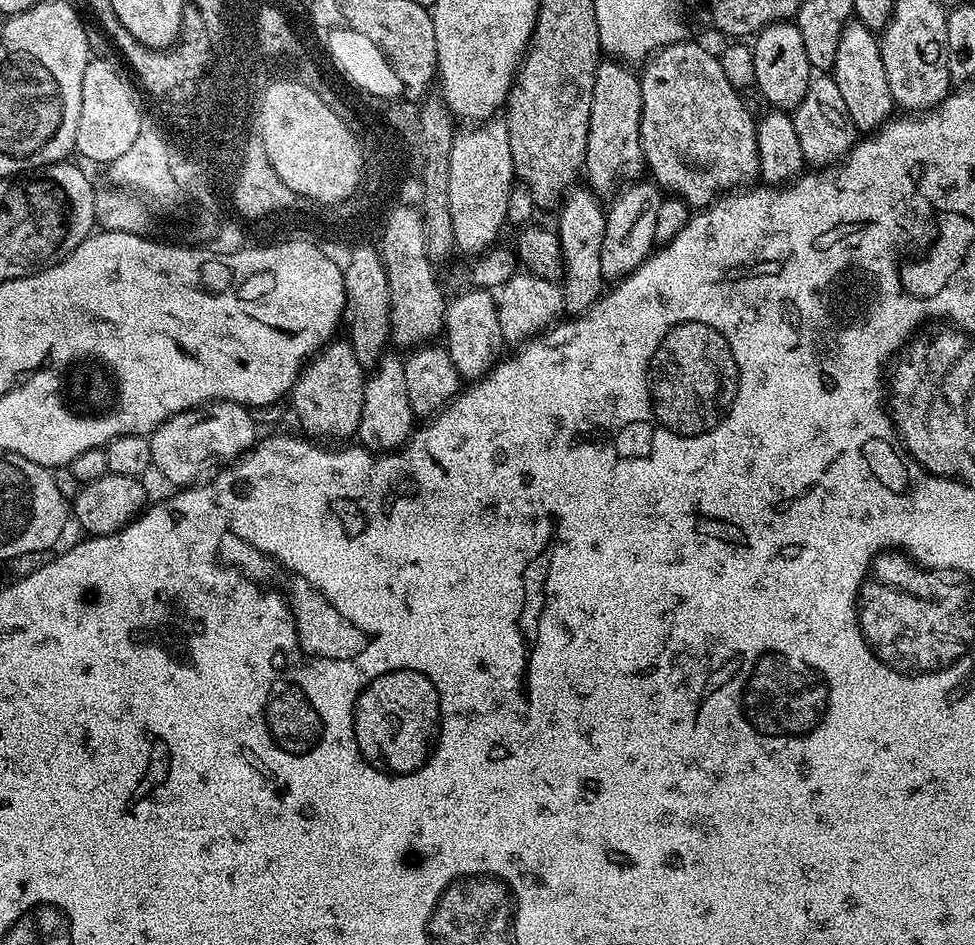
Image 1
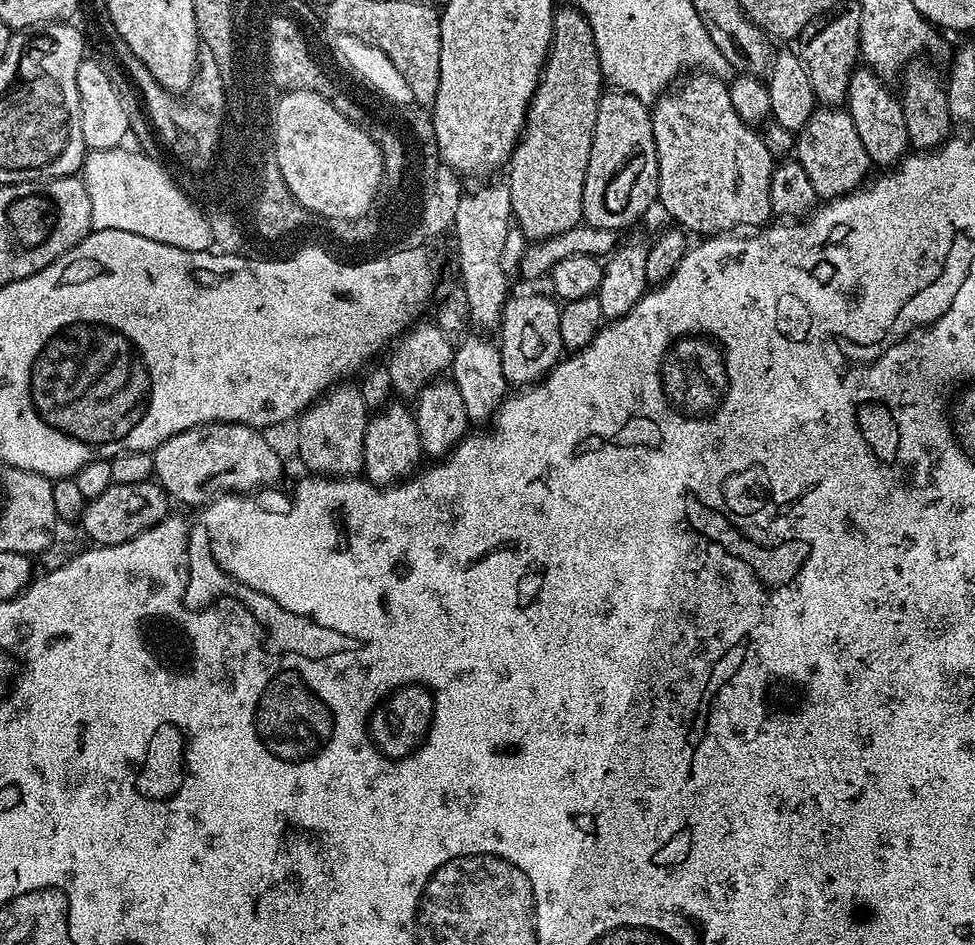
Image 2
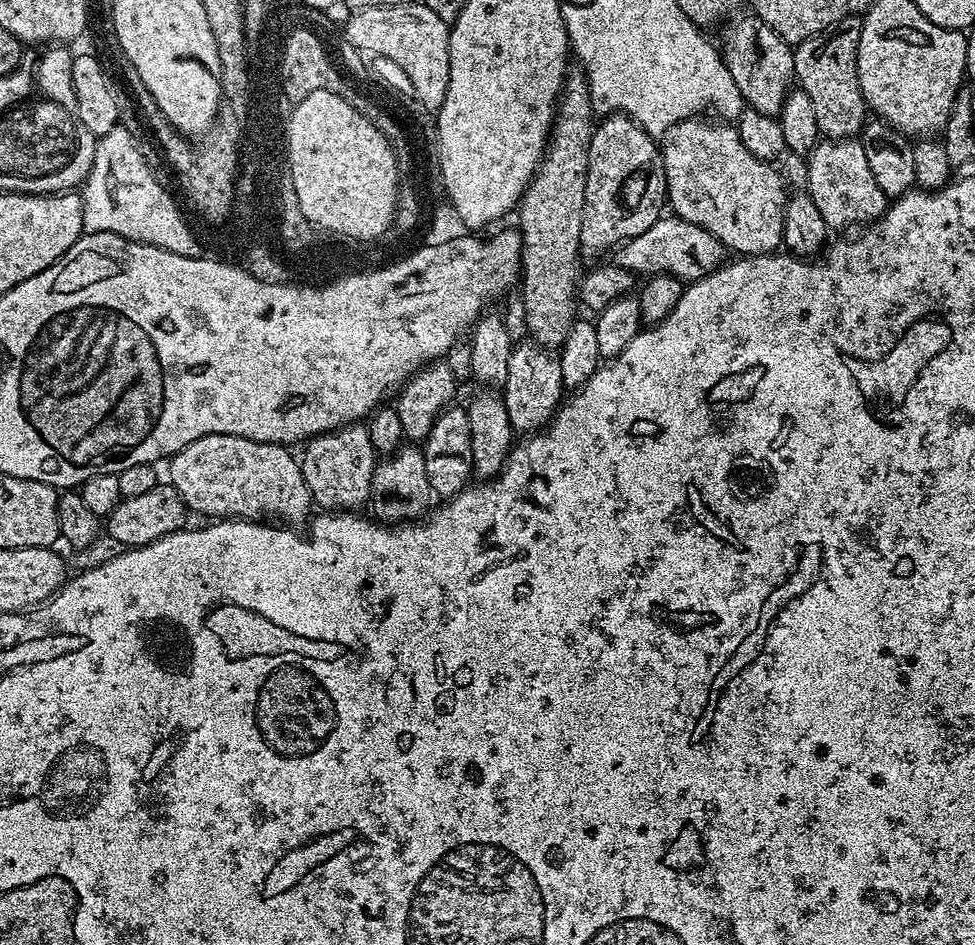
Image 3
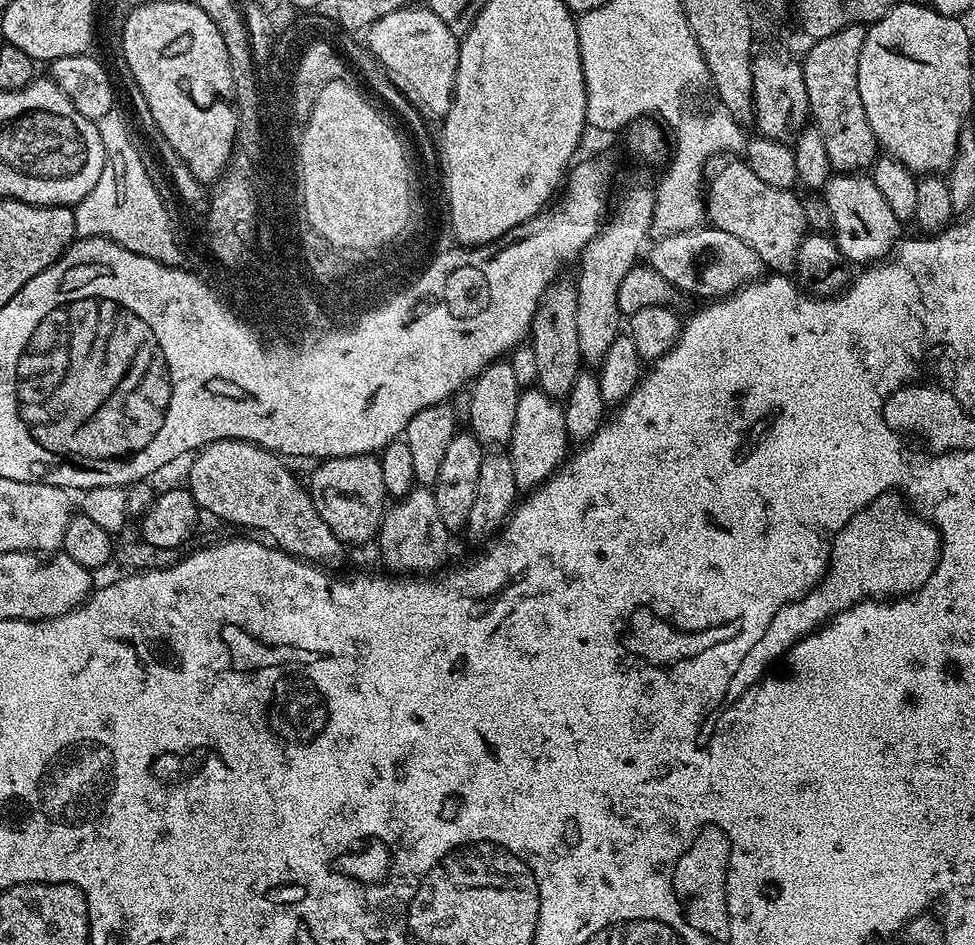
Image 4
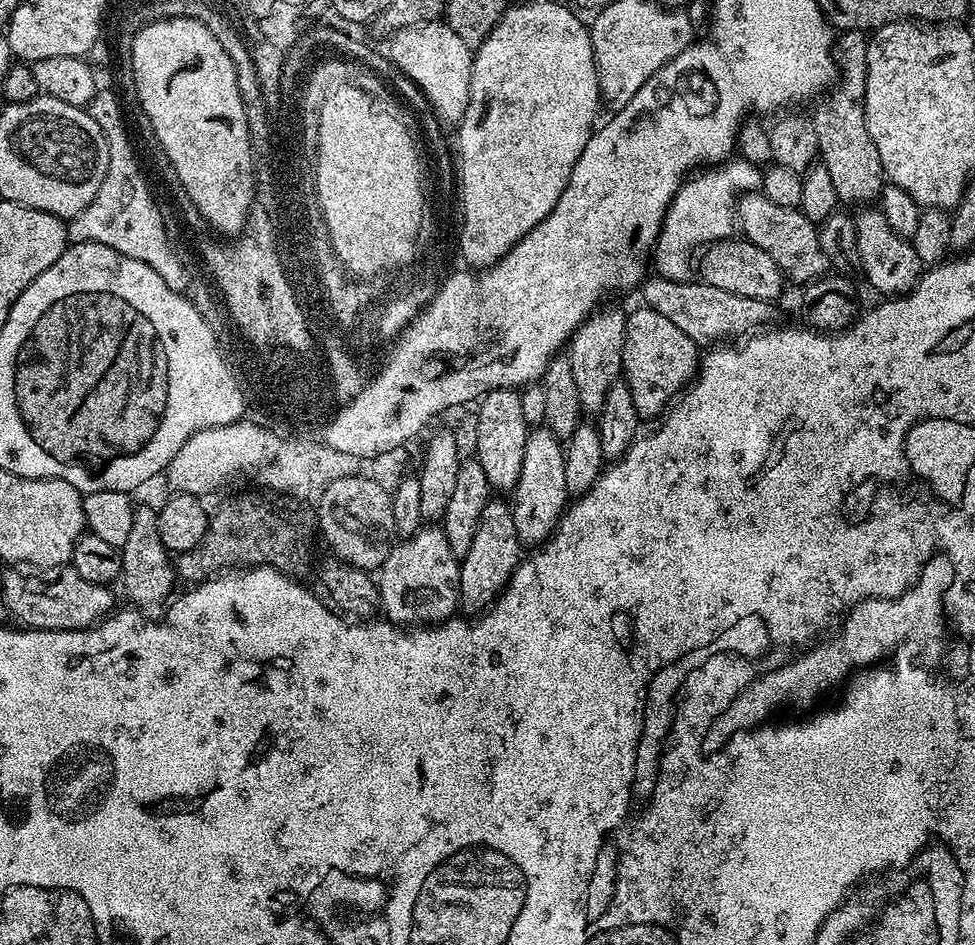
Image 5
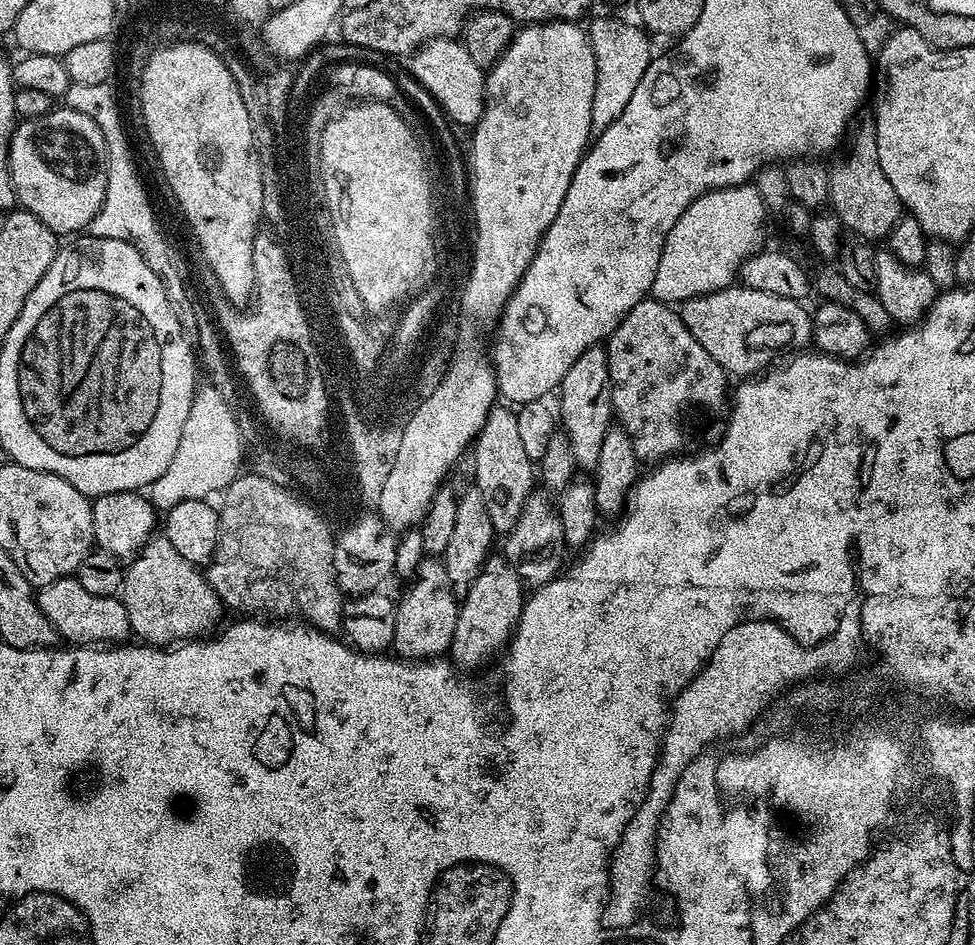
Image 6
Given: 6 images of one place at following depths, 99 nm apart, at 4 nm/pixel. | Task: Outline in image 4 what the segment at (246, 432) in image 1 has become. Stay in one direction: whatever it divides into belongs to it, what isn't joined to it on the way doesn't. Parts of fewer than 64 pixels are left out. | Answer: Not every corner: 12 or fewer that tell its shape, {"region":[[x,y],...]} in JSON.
{"region":[[216,440],[186,487],[205,513],[328,570],[345,545],[275,452]]}

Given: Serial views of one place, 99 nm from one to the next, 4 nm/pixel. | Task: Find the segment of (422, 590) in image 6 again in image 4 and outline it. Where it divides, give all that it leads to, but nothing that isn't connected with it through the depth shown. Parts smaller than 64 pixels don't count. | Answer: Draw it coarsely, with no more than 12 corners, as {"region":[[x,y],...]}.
{"region":[[435,491],[385,511],[380,556],[396,574],[435,573],[448,556]]}

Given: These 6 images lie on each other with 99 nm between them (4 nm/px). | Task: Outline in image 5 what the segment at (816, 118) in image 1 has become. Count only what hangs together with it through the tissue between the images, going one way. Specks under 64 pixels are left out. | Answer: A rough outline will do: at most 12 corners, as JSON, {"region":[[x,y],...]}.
{"region":[[879,207],[857,211],[859,271],[884,298],[926,266]]}

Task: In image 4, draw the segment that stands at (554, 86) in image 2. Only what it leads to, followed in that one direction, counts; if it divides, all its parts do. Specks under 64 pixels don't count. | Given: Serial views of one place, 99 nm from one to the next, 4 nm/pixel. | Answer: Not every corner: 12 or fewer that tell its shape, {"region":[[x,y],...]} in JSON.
{"region":[[553,283],[532,319],[541,392],[567,397],[582,370],[571,283]]}

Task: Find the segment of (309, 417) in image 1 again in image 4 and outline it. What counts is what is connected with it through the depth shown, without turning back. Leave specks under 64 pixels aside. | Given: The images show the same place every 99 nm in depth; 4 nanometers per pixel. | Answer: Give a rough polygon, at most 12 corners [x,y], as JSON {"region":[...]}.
{"region":[[375,455],[329,456],[306,480],[341,544],[375,541],[386,511]]}

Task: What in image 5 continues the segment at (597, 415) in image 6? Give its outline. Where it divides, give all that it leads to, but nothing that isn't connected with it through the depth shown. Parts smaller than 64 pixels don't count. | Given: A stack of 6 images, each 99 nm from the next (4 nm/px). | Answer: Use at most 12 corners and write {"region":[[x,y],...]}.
{"region":[[597,307],[566,345],[585,413],[621,379],[626,312]]}

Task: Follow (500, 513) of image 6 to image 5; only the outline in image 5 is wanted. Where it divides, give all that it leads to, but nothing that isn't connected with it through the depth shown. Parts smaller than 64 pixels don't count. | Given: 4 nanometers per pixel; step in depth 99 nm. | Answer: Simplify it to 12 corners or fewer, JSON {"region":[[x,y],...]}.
{"region":[[520,392],[479,401],[475,460],[489,489],[511,493],[530,431]]}

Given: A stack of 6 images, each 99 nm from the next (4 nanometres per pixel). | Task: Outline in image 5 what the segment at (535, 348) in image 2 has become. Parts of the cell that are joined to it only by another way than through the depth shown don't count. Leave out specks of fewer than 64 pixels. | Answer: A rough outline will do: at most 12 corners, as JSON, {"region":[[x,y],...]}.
{"region":[[529,431],[511,497],[521,545],[539,546],[569,503],[564,444]]}

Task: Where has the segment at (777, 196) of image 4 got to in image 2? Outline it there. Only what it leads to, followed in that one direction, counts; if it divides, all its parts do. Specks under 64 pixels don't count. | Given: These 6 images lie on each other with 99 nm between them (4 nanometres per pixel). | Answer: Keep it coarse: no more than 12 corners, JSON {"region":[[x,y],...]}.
{"region":[[728,85],[651,105],[658,201],[707,238],[774,213],[774,159]]}

